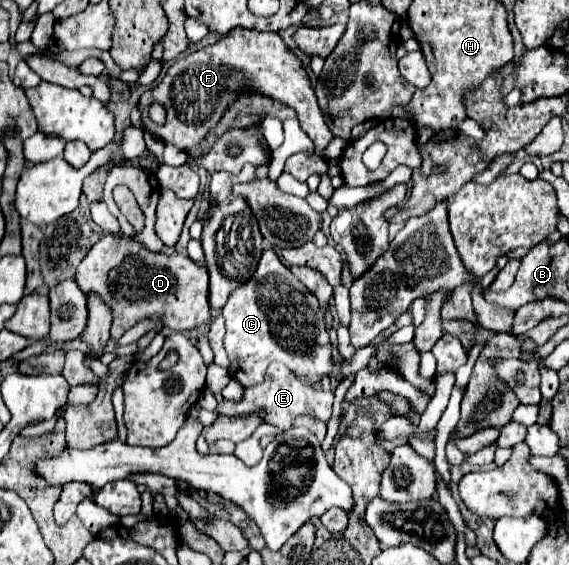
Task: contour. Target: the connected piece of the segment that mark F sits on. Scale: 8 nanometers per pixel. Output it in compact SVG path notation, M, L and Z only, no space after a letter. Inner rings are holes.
M238 28L232 30L232 34L226 34L220 42L178 58L168 68L164 80L140 96L138 106L142 112L142 122L152 134L170 144L176 144L182 150L188 150L196 146L210 128L216 126L228 104L234 102L238 98L238 92L244 88L256 88L258 92L264 92L266 96L294 108L300 126L314 142L316 152L326 150L332 140L332 132L324 122L324 114L316 102L308 74L276 32ZM154 102L164 104L166 108L166 122L162 126L158 126L148 116L148 106Z

